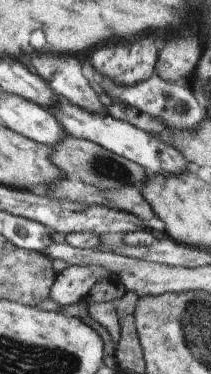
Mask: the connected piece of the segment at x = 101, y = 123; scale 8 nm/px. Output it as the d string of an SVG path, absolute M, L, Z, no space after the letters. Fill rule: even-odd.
M57 96L54 98L56 102L52 102L52 106L48 106L46 110L58 120L62 130L68 135L76 138L90 140L113 152L116 156L122 156L130 162L134 162L141 166L148 174L170 174L170 176L180 176L182 172L187 172L185 161L182 154L178 154L176 150L172 150L172 146L164 144L162 140L158 140L156 136L142 132L134 126L130 126L128 122L122 120L114 120L108 114L94 114L92 110L82 110L76 104L70 104L66 98Z

